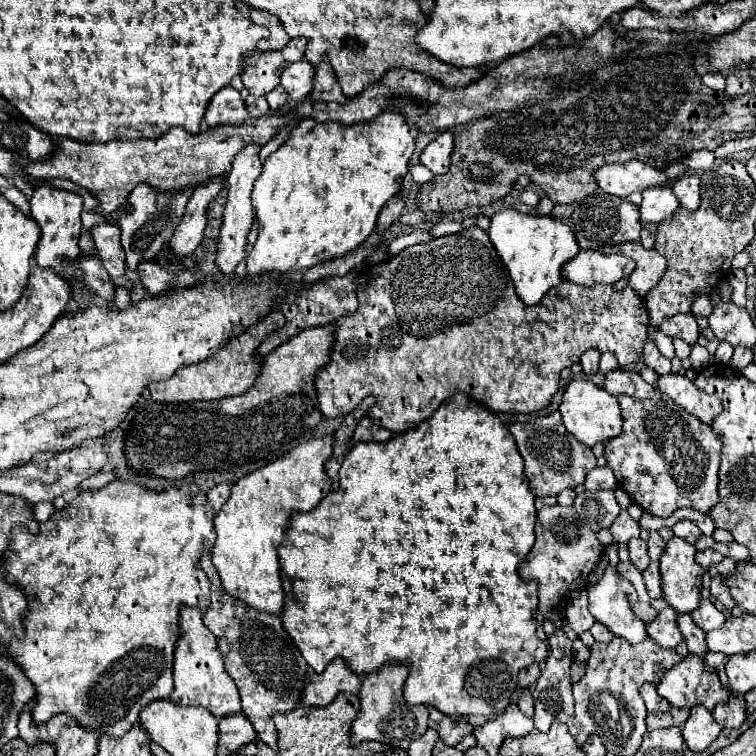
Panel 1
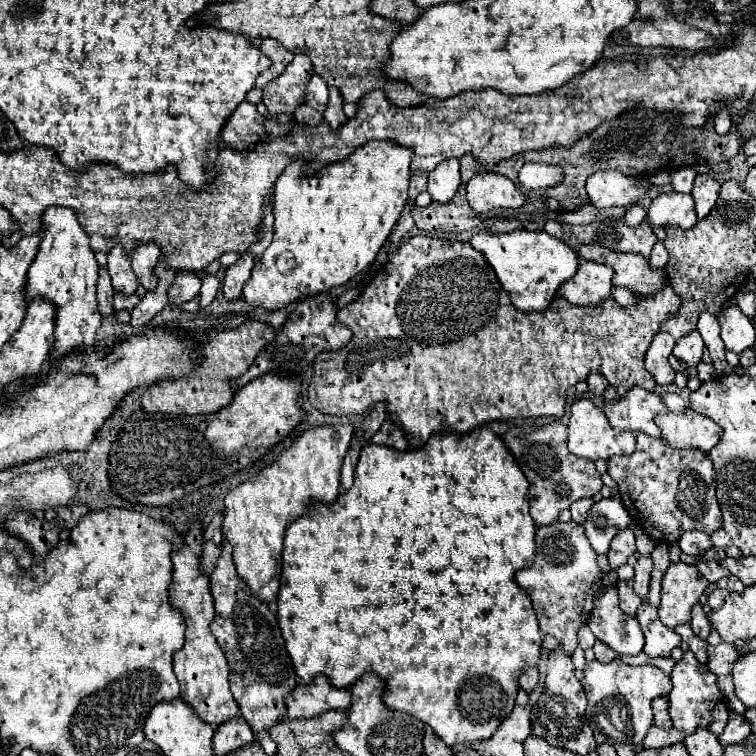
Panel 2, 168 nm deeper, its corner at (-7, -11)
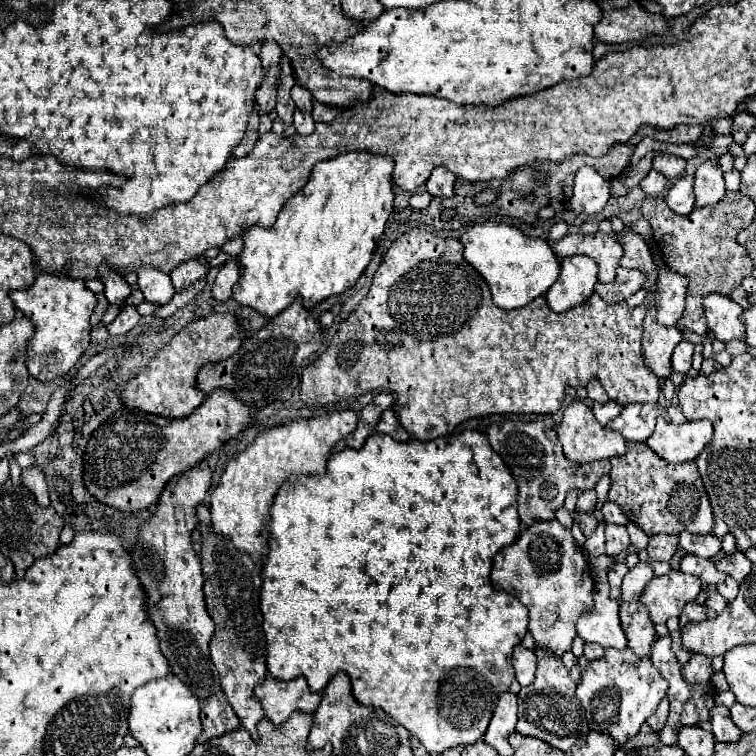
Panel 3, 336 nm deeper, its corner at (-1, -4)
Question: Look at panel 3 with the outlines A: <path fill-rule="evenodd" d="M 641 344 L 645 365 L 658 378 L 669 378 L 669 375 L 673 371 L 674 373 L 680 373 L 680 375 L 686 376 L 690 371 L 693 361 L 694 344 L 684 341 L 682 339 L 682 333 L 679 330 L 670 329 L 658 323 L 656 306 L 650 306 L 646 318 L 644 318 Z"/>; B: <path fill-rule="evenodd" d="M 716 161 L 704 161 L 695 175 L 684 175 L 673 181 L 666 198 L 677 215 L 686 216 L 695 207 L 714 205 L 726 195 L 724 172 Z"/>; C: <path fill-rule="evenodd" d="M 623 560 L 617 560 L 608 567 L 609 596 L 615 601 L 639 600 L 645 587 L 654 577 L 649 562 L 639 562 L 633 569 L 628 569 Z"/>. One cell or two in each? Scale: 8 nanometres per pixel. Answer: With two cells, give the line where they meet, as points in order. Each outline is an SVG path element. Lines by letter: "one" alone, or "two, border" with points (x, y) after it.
A: two, border (682, 339), (674, 347), (670, 357), (670, 368), (672, 371)
B: two, border (695, 175), (693, 183), (695, 206)
C: two, border (629, 569), (623, 576), (620, 585), (620, 600)

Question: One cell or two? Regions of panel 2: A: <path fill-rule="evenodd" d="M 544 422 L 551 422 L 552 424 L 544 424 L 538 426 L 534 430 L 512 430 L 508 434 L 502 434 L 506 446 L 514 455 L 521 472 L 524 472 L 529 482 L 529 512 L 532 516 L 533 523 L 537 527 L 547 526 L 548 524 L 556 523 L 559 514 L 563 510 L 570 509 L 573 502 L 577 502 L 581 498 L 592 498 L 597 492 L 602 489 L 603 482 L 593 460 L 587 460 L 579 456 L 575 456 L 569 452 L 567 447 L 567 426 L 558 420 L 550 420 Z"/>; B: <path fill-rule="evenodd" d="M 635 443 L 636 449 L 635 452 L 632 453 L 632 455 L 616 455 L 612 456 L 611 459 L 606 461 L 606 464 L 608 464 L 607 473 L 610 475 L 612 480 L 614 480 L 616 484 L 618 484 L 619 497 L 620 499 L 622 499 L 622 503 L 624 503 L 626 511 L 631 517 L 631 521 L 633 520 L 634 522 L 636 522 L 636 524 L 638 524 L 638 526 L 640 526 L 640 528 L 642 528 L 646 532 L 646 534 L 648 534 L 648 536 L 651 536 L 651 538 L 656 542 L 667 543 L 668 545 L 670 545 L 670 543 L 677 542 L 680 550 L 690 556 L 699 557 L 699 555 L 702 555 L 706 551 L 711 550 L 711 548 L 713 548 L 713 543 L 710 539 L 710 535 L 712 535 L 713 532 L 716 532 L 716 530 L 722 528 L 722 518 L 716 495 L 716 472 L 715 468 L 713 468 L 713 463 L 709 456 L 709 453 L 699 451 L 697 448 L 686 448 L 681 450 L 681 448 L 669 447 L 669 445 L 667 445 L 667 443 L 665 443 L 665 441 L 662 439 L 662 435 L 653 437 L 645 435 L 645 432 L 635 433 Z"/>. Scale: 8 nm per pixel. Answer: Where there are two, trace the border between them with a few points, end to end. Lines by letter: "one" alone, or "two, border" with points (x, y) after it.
A: one
B: two, border (709, 535), (697, 529), (687, 530), (679, 536), (677, 541)

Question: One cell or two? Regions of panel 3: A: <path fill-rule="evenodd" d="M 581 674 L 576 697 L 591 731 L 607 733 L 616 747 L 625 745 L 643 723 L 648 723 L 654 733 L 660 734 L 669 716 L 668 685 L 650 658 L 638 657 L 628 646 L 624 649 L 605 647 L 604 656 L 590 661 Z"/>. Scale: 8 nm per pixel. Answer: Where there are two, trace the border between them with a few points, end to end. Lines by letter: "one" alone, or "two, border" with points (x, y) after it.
A: two, border (665, 696), (658, 702), (645, 722)

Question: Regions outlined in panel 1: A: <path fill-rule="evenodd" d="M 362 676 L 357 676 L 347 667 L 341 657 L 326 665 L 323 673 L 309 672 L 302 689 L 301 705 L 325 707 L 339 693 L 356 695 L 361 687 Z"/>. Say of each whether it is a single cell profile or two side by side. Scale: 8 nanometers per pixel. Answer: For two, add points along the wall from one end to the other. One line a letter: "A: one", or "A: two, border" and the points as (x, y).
A: one

